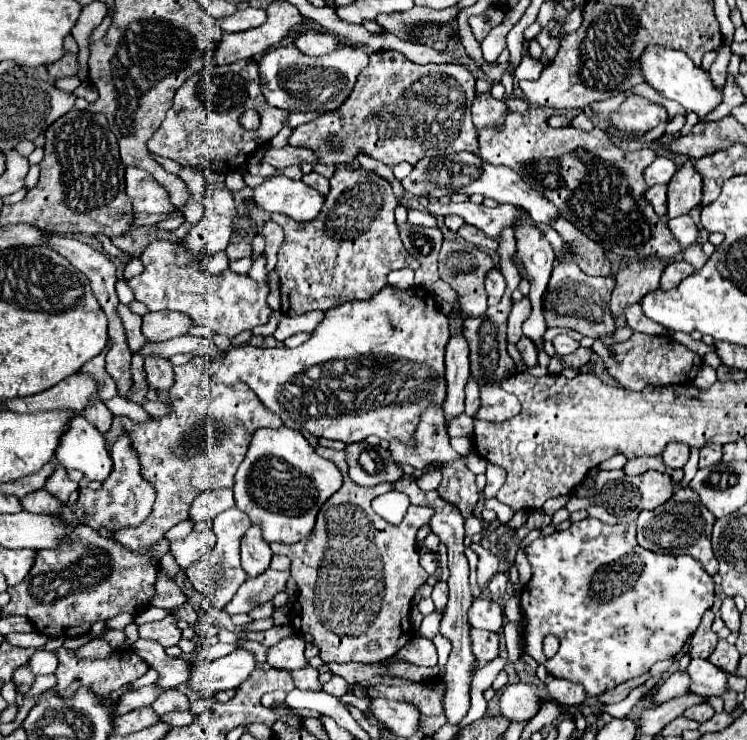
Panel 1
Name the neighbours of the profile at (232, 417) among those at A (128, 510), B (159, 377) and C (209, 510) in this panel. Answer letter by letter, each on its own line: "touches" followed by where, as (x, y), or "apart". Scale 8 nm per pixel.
A: touches (142, 478)
B: touches (174, 378)
C: touches (201, 493)

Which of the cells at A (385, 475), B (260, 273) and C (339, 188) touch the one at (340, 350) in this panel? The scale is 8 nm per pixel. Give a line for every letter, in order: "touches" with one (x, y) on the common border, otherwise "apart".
A: touches (355, 441)
B: apart
C: touches (356, 299)

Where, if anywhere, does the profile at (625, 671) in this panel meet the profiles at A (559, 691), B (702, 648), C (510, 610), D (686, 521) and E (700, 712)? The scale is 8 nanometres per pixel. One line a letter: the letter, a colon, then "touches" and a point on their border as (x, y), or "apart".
A: touches (571, 681)
B: touches (699, 623)
C: touches (520, 606)
D: touches (670, 552)
E: apart

